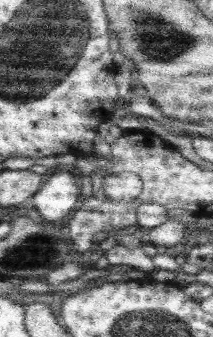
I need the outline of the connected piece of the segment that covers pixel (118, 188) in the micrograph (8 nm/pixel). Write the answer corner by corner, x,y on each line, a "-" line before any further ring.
130,172
107,175
103,178
103,191
112,204
131,202
143,188
141,177

